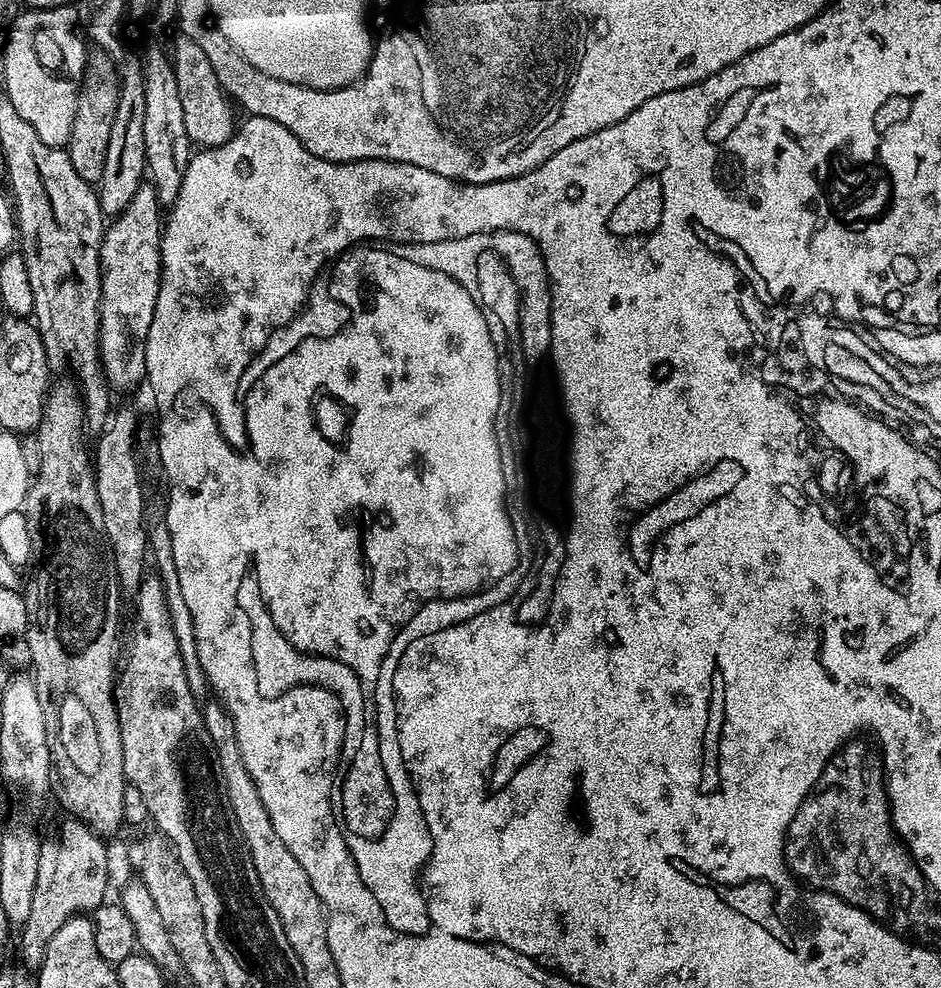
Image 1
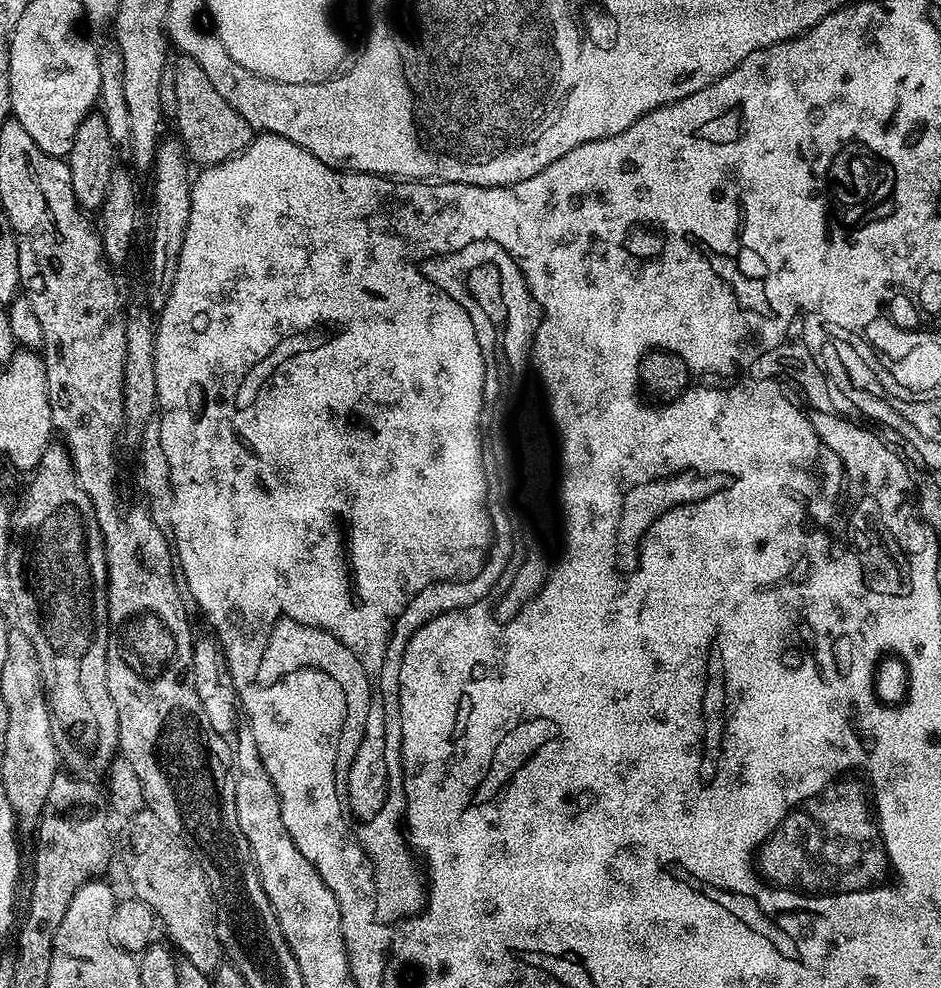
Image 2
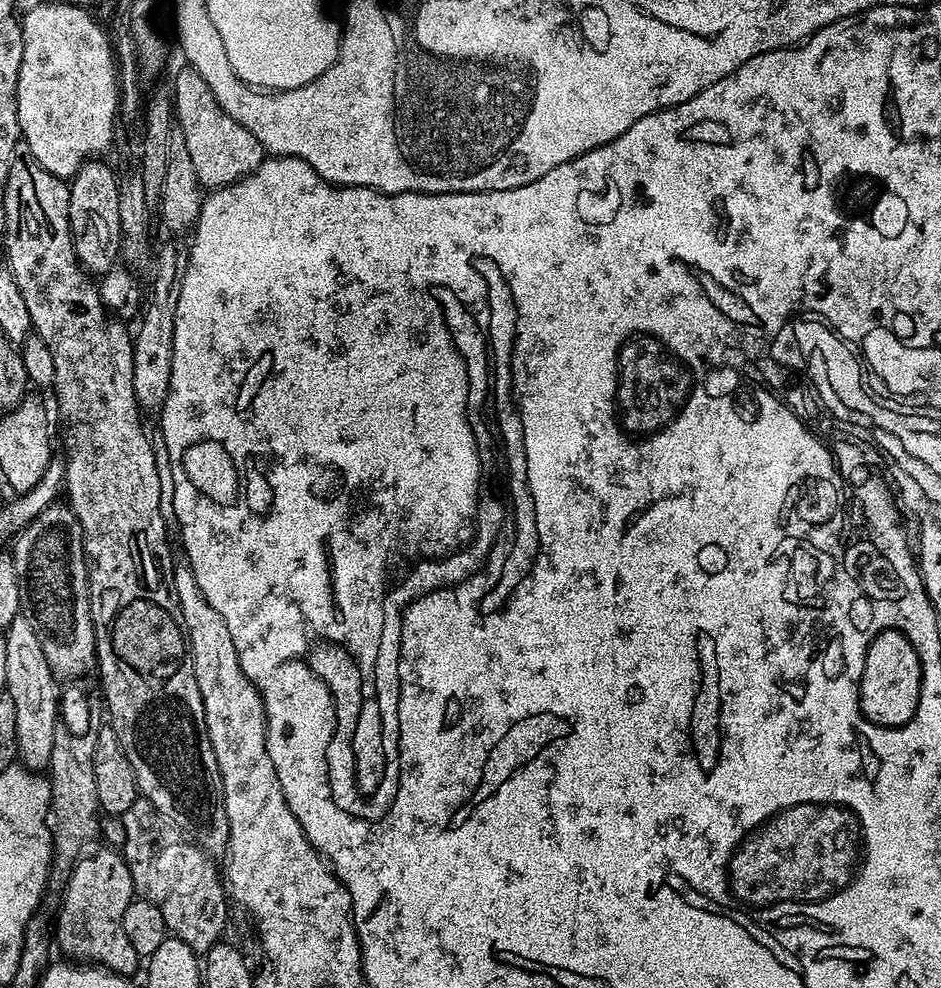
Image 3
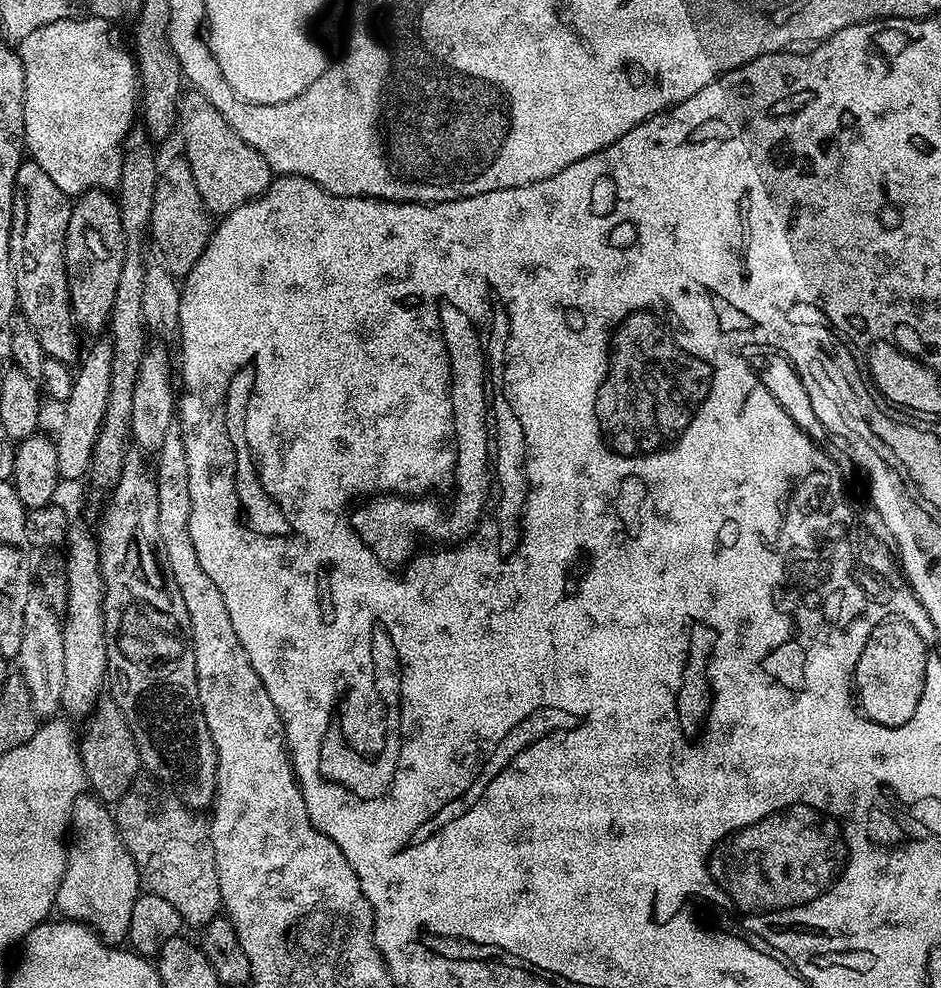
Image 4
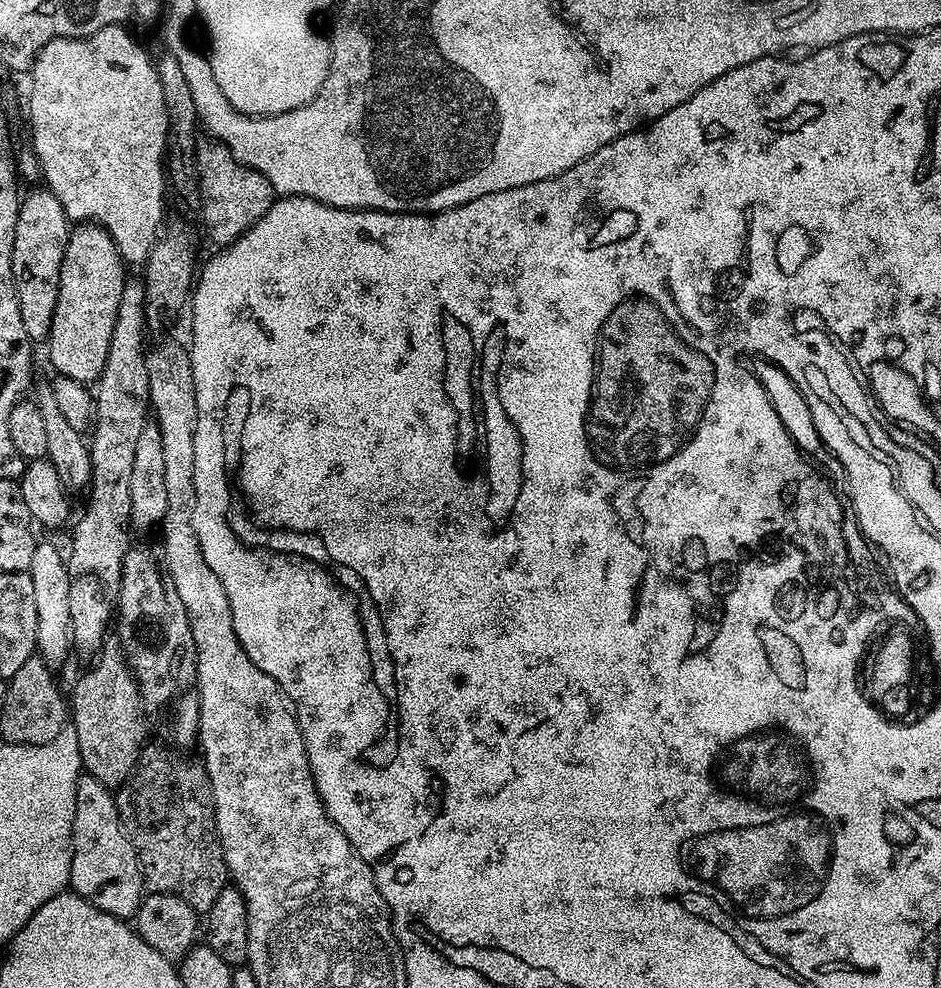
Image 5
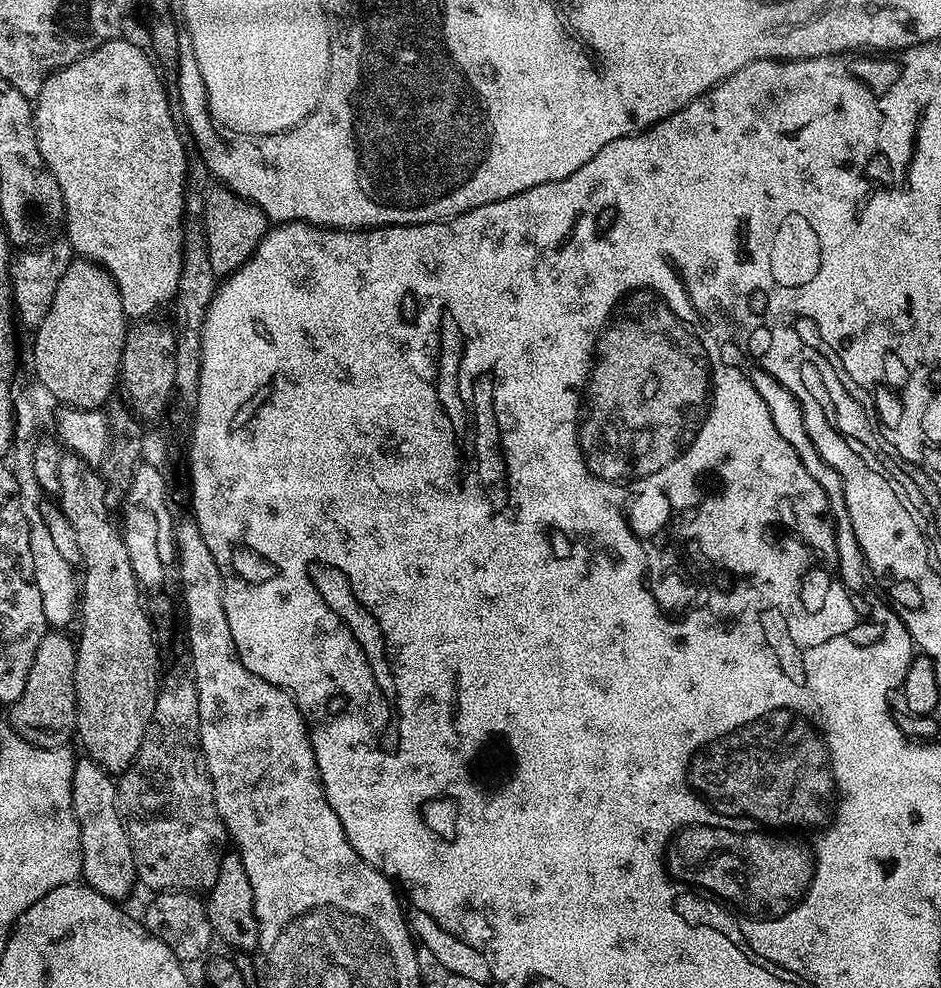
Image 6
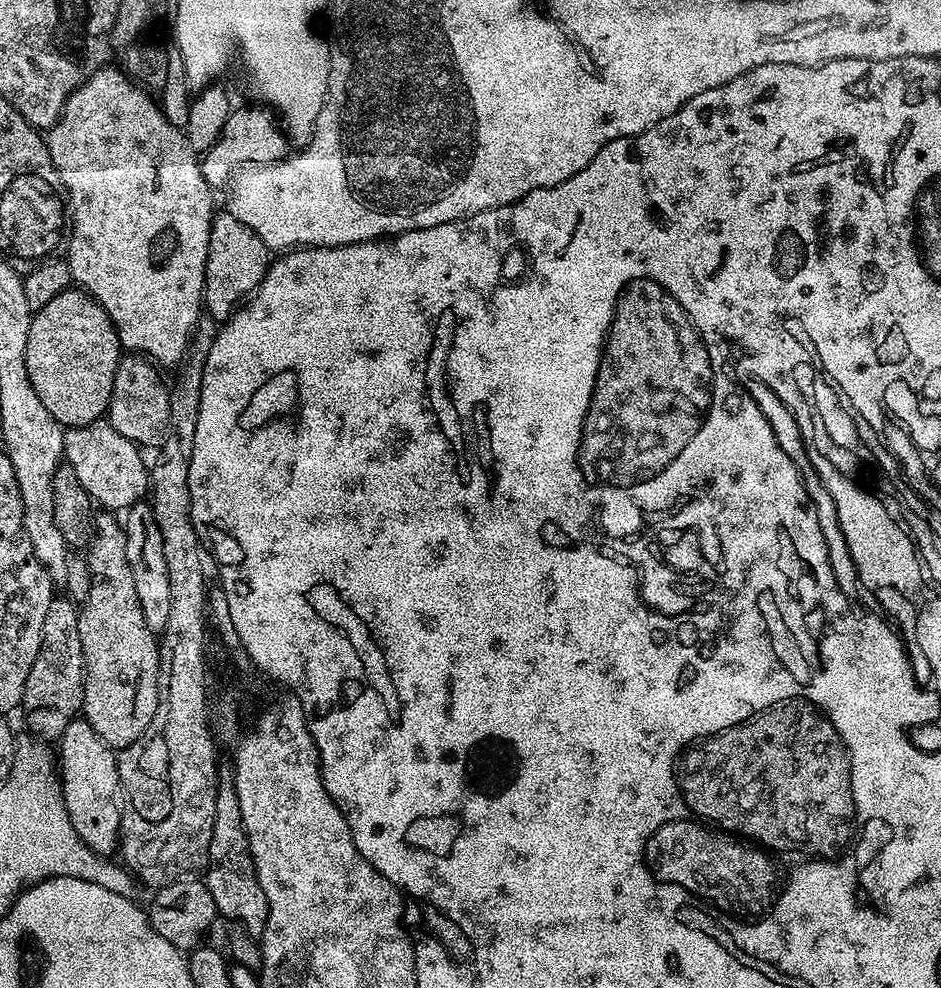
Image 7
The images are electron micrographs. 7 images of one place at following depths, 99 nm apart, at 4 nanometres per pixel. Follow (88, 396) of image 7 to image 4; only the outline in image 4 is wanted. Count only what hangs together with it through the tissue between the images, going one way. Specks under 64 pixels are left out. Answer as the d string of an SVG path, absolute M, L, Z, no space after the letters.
M91 188L88 192L75 197L68 223L68 237L64 243L64 269L72 303L72 319L81 333L100 334L107 329L114 306L114 294L118 290L118 278L122 274L125 247L126 237L117 197L103 188Z

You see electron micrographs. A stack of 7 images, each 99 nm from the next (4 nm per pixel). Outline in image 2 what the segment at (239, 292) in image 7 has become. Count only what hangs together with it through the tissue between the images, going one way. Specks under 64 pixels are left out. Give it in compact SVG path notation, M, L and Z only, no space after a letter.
M180 54L174 61L175 93L178 100L174 125L180 131L178 140L185 153L193 161L196 159L200 166L221 164L238 155L253 140L253 128L246 122L246 118L242 118L242 114L238 114L238 110L234 110L234 106L230 106L230 102L226 102L226 98L222 98L222 94L218 94L218 90L214 90L214 82L210 82L206 70L202 70L194 58Z

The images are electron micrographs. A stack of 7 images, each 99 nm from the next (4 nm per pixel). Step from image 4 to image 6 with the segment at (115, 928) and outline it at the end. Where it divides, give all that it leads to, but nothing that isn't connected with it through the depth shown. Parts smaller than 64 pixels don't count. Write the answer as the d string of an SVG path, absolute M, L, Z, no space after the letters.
M77 759L72 779L72 809L80 827L82 880L108 900L124 902L137 883L136 867L124 817L116 806L117 781L98 762Z

